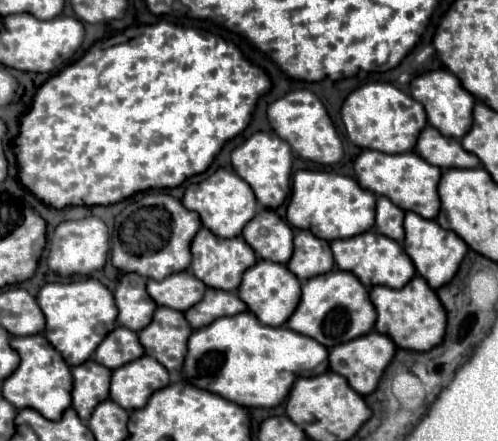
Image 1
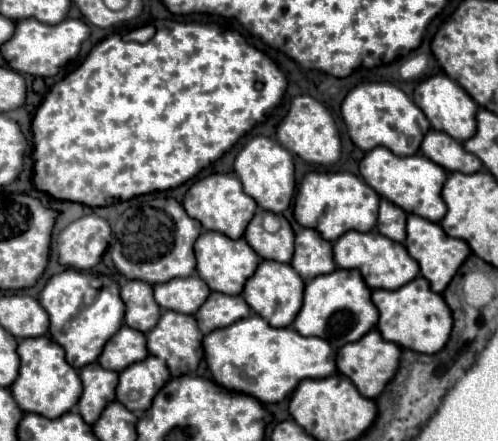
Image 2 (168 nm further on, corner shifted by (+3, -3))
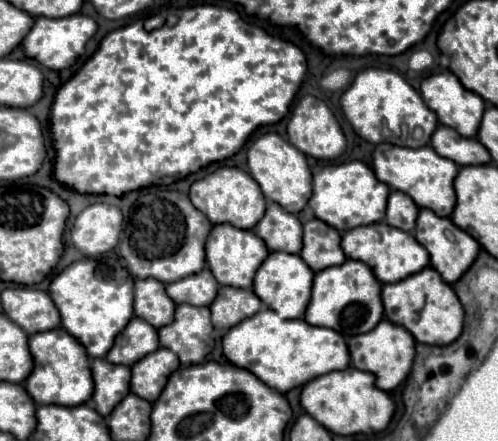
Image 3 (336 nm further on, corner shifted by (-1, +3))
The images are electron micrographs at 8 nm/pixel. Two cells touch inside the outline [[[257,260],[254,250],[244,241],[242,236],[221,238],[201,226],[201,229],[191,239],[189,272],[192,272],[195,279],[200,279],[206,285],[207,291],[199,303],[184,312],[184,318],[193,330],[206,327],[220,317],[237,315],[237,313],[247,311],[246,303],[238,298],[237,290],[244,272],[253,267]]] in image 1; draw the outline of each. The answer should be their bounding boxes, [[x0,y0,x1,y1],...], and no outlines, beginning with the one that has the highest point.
[[189,226,257,292],[184,288,247,330]]

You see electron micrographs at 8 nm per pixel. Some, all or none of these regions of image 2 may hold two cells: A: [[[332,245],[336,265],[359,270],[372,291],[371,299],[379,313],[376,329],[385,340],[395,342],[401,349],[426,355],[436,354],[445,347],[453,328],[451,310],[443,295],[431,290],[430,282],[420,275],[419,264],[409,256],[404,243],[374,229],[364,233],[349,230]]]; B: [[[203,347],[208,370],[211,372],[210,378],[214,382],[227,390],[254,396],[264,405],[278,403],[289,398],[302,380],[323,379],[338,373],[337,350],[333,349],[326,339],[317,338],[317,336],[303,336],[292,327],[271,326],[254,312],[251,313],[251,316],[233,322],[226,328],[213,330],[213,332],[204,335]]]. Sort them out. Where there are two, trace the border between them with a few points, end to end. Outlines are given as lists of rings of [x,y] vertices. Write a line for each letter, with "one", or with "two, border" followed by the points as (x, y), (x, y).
A: two, border (419, 275), (396, 289), (380, 288), (372, 291)
B: one

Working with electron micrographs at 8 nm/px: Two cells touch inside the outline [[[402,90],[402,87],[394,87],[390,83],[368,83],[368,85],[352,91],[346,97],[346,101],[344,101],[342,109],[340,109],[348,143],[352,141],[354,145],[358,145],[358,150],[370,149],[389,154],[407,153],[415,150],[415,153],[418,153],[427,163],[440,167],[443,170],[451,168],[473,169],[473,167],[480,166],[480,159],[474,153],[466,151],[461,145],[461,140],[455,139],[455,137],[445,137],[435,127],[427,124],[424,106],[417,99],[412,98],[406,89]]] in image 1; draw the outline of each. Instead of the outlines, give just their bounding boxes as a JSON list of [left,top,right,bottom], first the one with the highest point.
[[340,83,427,154],[415,124,481,170]]

